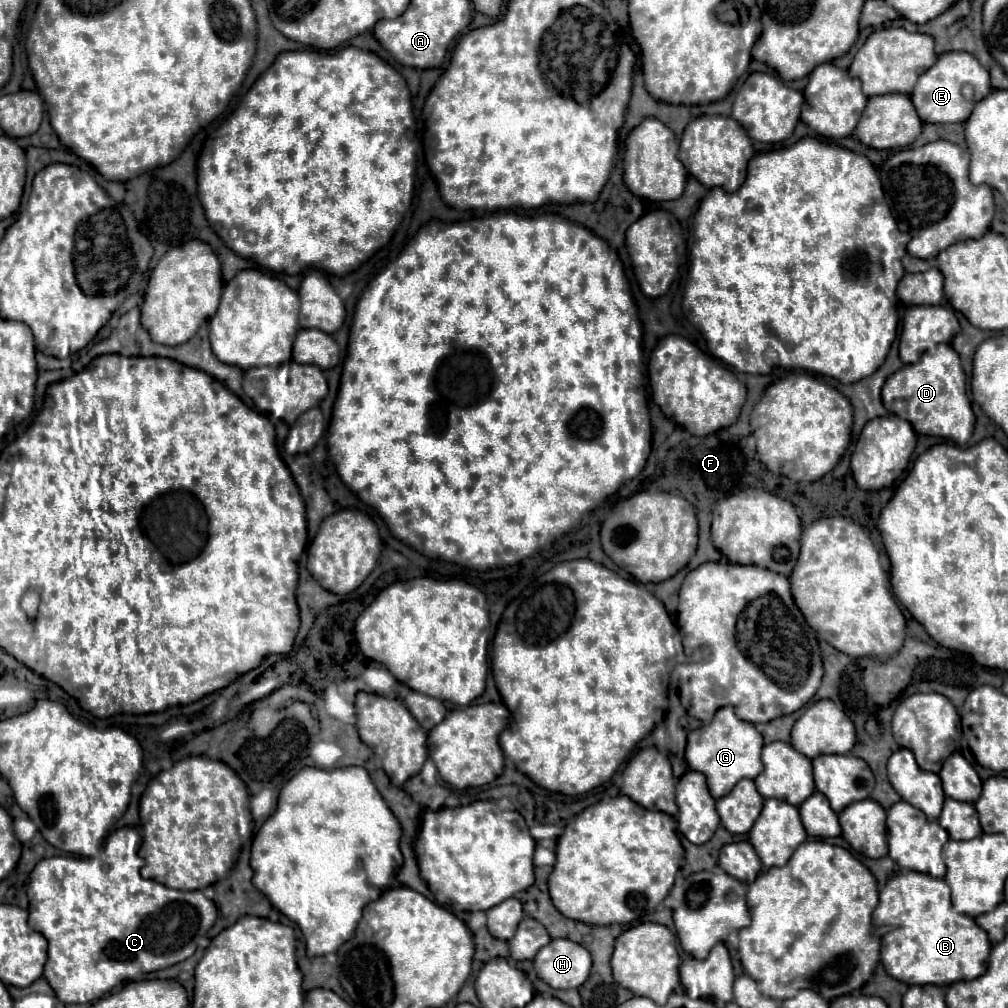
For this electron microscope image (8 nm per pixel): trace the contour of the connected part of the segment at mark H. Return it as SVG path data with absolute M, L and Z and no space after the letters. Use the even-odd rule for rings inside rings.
M552 940L534 958L534 970L552 988L578 988L590 974L590 952L572 940Z

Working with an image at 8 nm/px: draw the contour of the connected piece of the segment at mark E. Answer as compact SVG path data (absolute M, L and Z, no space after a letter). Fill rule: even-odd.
M946 52L938 56L936 64L918 78L916 88L912 92L912 102L916 106L916 112L920 114L920 120L930 124L966 122L974 104L964 96L964 86L972 86L974 100L988 96L992 90L988 70L968 52Z

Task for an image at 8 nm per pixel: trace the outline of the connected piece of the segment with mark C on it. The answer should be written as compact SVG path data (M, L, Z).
M126 826L109 834L96 858L54 856L40 860L30 872L28 924L48 940L44 978L62 1002L84 1004L98 1000L124 980L134 980L140 974L156 972L190 958L198 948L198 940L216 922L216 906L200 890L182 892L160 882L144 880L140 876L144 860L138 856L138 848L139 831Z

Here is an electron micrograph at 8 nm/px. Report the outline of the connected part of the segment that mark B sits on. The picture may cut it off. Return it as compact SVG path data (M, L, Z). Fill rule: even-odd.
M900 872L886 882L872 924L876 928L894 926L880 940L880 958L892 978L906 984L948 986L984 974L990 954L988 934L970 916L952 910L951 890L942 878L920 872Z

